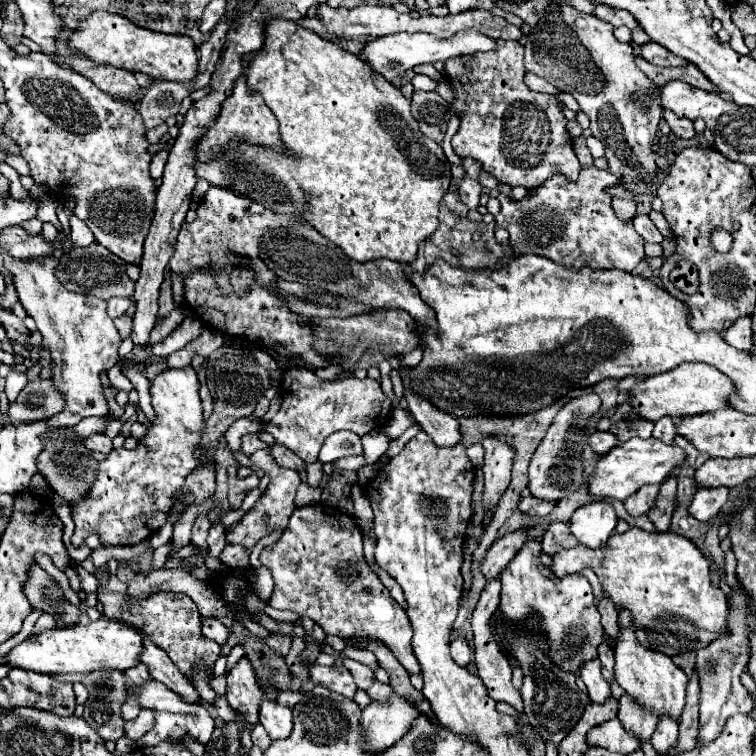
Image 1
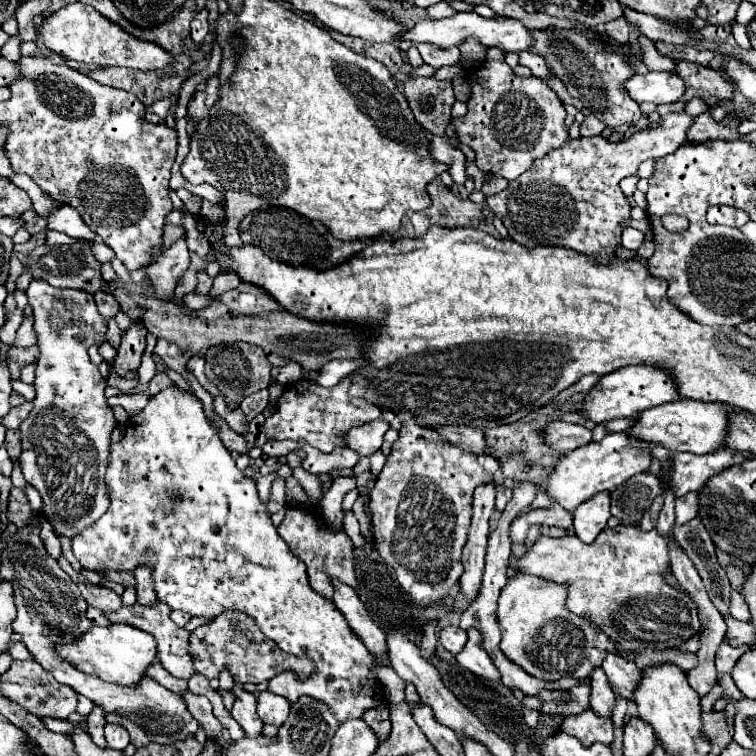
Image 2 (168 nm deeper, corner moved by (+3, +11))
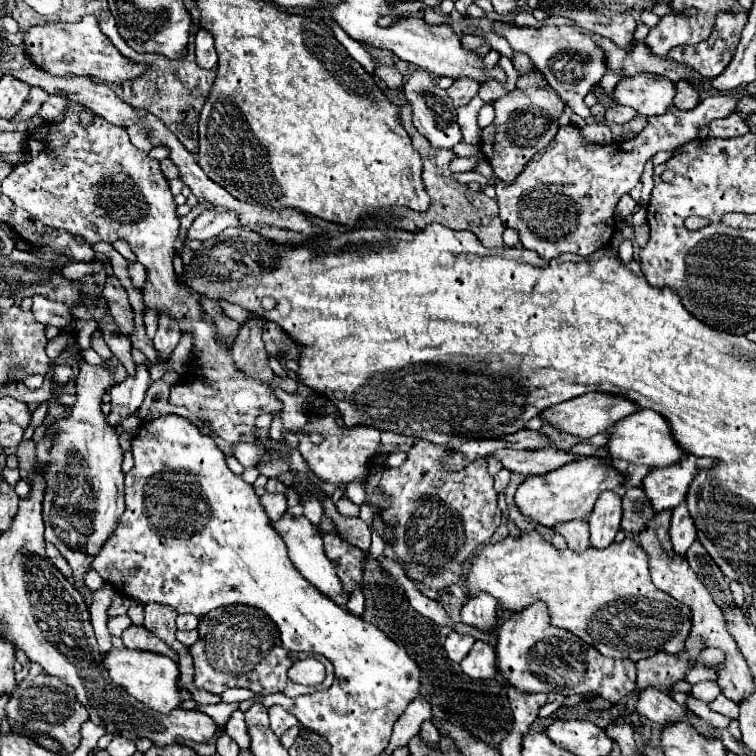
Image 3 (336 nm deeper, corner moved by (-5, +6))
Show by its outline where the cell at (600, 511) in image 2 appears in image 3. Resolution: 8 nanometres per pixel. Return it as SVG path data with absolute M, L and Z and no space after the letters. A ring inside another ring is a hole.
M609 490L601 494L587 522L593 548L607 548L609 544L613 544L621 522L621 496Z

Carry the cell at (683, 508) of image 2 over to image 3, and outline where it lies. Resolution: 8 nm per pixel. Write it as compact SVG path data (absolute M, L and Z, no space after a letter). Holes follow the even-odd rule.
M683 502L681 506L677 506L673 510L673 518L671 518L671 542L673 542L673 550L683 556L687 552L687 548L693 544L693 540L697 538L697 530L693 524L693 518L687 510L687 504Z

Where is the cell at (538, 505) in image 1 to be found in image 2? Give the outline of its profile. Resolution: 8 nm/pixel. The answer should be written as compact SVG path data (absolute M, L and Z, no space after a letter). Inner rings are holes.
M497 483L497 499L495 499L495 507L503 511L509 499L511 499L511 489L505 487L503 483Z

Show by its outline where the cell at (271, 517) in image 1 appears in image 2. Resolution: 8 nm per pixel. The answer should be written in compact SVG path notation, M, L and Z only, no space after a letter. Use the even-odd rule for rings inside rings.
M277 477L273 481L273 487L271 487L271 499L269 499L269 511L271 513L277 513L281 509L285 509L287 503L285 503L285 479Z

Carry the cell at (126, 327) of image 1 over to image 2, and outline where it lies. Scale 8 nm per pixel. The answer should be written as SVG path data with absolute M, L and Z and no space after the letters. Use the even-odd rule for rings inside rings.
M111 319L107 325L107 343L111 343L111 347L115 347L115 349L121 343L121 329L117 327L115 319Z

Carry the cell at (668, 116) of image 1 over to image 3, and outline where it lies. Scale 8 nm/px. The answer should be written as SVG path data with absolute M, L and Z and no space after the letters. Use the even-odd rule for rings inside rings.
M733 112L727 118L713 120L709 124L709 138L737 138L749 132L749 126L743 122L741 114Z

